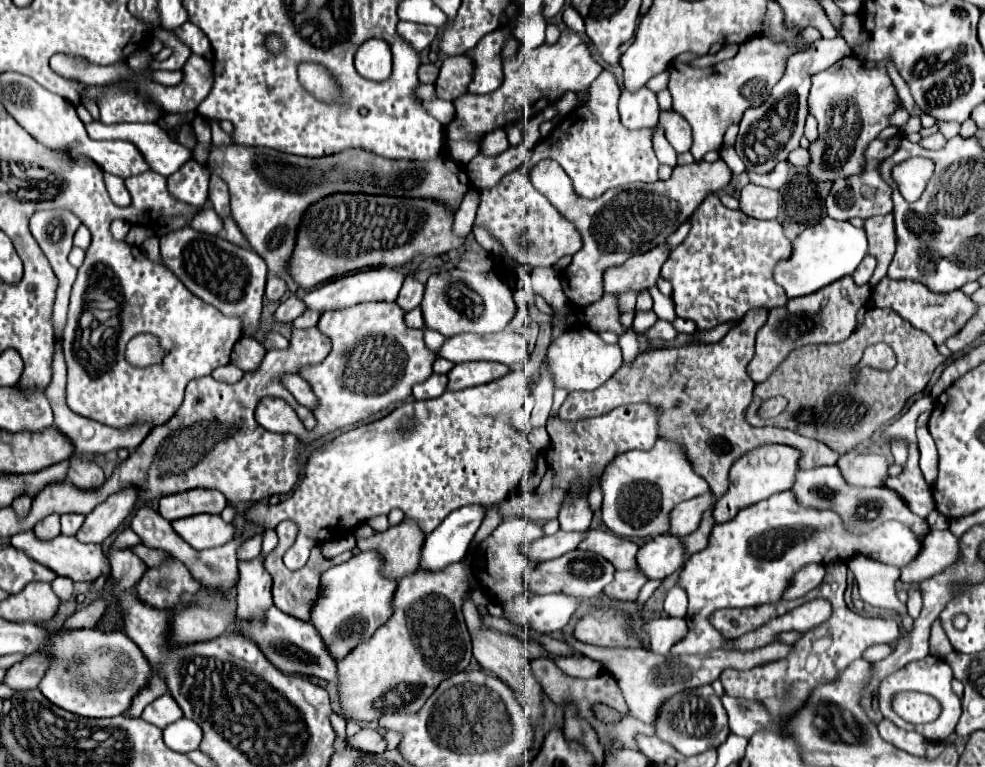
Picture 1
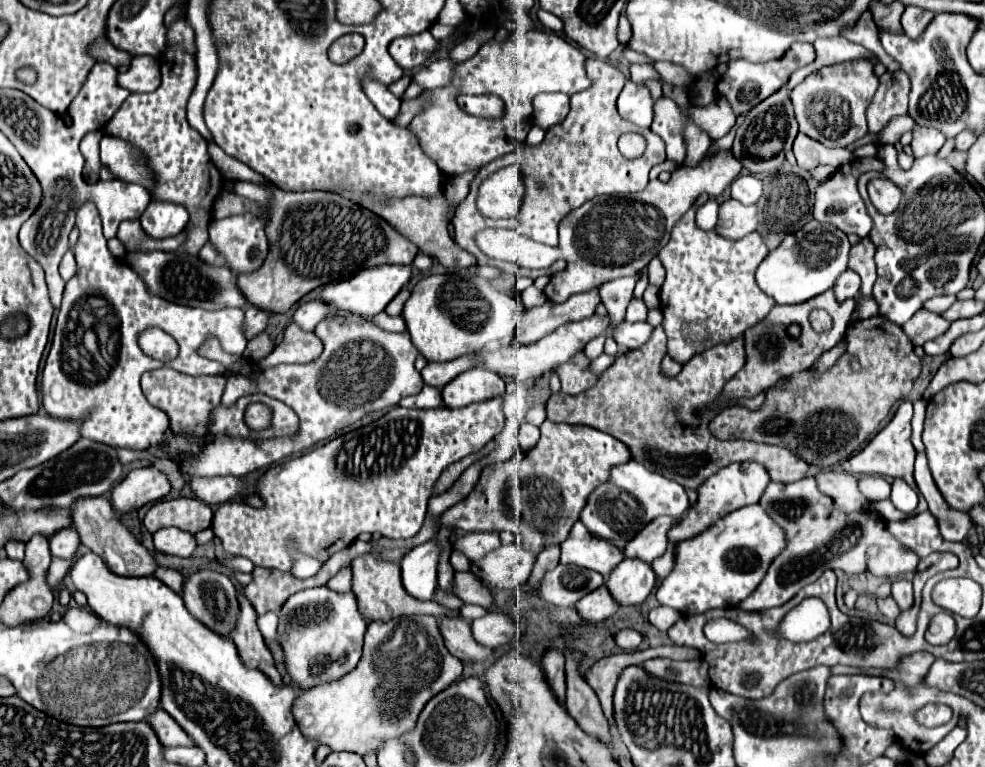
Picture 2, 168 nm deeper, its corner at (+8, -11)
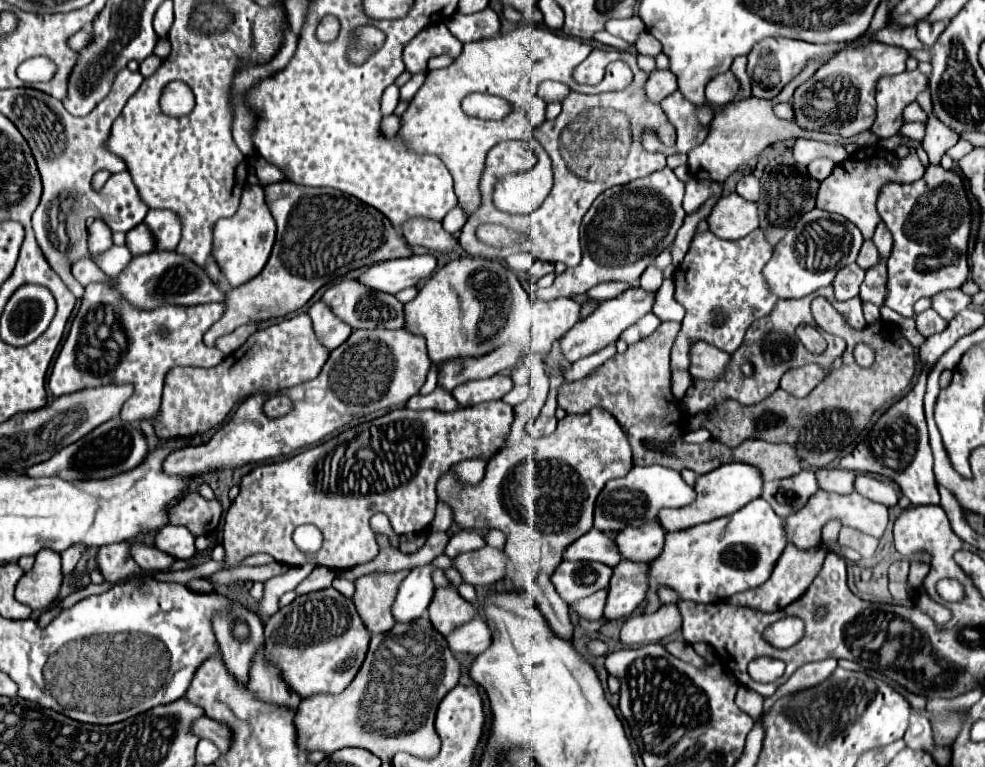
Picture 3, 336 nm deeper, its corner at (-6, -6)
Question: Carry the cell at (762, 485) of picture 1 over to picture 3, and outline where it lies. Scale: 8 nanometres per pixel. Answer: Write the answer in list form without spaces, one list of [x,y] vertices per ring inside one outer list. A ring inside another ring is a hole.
[[[726,463],[696,479],[696,485],[694,485],[698,493],[696,503],[680,507],[680,509],[662,509],[658,513],[658,521],[666,527],[666,531],[682,531],[682,529],[688,529],[724,515],[732,515],[734,511],[742,509],[750,501],[762,497],[762,487],[764,487],[764,481],[758,467],[752,467],[748,463]]]

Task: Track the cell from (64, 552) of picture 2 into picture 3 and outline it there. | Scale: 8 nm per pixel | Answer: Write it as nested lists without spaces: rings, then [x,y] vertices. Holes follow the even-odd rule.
[[[78,543],[78,545],[74,545],[74,547],[70,547],[68,551],[62,553],[62,571],[64,571],[64,575],[74,571],[74,567],[80,561],[80,557],[84,555],[84,551],[86,551],[86,547]]]

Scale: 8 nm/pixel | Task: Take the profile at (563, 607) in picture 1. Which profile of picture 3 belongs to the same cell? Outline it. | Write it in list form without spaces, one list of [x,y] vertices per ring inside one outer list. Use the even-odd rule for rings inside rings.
[[[482,617],[472,619],[470,623],[458,627],[458,631],[446,637],[452,651],[456,653],[482,653],[492,645],[492,639],[494,639],[494,629]]]

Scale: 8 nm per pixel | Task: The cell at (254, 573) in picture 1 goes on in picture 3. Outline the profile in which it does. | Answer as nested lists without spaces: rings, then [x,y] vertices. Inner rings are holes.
[[[260,645],[252,657],[248,687],[252,691],[258,691],[258,695],[270,699],[272,703],[286,703],[286,707],[294,709],[300,705],[298,693],[292,691],[288,683],[282,679],[282,671],[274,663],[266,661],[264,645]]]

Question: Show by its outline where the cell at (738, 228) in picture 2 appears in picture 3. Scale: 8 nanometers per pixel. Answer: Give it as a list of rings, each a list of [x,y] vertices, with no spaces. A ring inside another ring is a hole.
[[[730,193],[728,197],[722,197],[714,205],[708,217],[708,225],[710,225],[710,231],[720,239],[746,237],[760,225],[758,203],[746,201],[736,193]]]

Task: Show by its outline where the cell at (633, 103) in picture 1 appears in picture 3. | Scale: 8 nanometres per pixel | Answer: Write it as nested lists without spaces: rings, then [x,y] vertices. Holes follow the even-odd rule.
[[[656,69],[646,85],[644,85],[644,95],[650,103],[660,103],[664,97],[668,97],[670,93],[674,93],[678,89],[676,85],[676,75],[672,71],[660,71]]]

